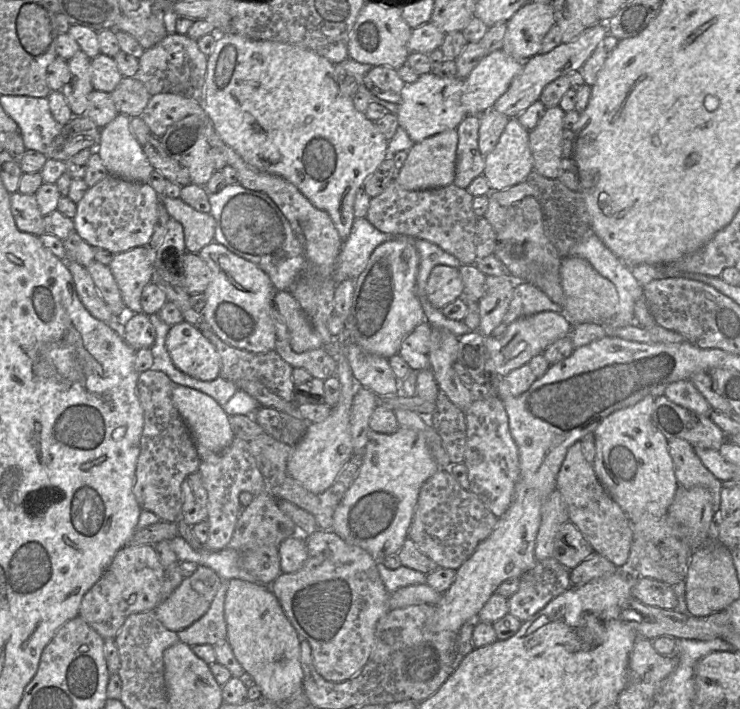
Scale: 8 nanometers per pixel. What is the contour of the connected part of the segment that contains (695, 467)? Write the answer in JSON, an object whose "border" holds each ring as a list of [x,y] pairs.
{"border":[[[676,438],[669,440],[669,452],[674,462],[674,470],[679,486],[706,488],[713,496],[716,518],[721,505],[723,482],[708,470],[695,448],[687,440]]]}

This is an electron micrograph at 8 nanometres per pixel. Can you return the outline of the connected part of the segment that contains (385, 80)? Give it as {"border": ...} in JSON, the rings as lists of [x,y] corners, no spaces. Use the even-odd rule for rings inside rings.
{"border":[[[384,65],[375,66],[366,73],[363,80],[368,91],[377,98],[391,103],[400,103],[401,91],[406,83],[398,75],[397,69]]]}

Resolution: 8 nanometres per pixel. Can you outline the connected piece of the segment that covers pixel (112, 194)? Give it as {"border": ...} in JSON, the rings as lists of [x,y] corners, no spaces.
{"border":[[[108,174],[94,186],[88,187],[84,196],[76,204],[76,214],[72,218],[78,235],[93,247],[103,248],[117,254],[138,246],[147,246],[157,221],[160,196],[147,182],[135,182]]]}

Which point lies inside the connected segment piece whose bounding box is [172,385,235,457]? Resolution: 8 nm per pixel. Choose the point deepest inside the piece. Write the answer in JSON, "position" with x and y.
{"position":[208,423]}

